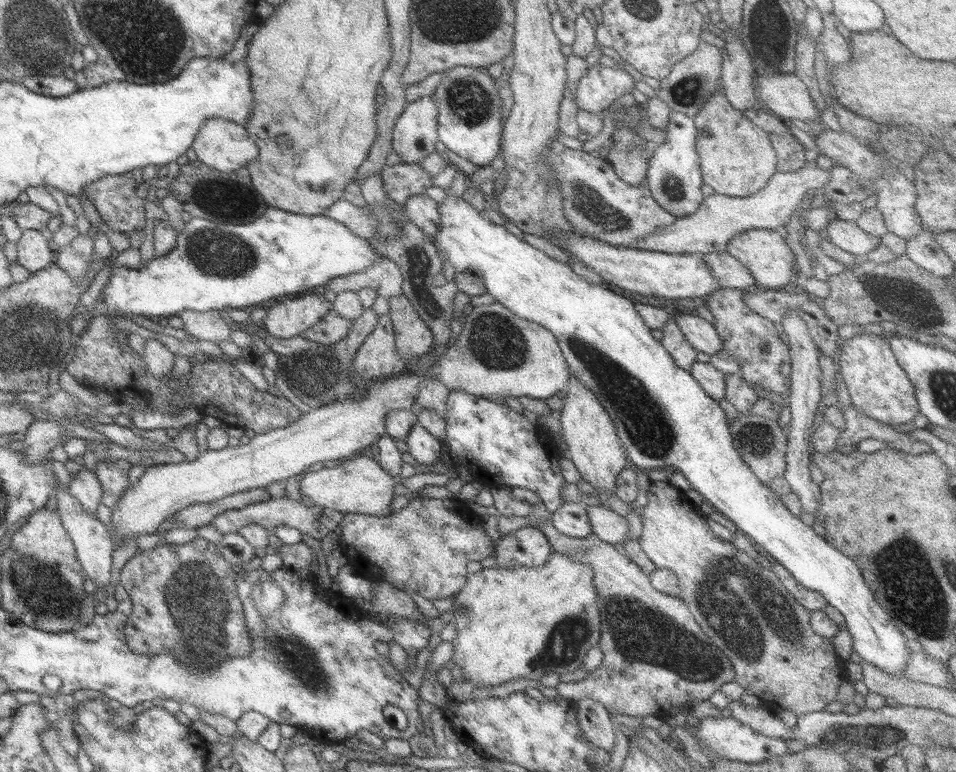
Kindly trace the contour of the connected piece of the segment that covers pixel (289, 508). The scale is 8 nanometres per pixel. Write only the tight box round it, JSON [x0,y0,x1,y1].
[210,496,344,541]

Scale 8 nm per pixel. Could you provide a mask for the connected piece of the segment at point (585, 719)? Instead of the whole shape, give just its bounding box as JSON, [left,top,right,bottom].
[574,698,616,754]

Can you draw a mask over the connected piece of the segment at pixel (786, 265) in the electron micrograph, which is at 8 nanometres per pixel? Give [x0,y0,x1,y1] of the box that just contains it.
[725,229,796,290]

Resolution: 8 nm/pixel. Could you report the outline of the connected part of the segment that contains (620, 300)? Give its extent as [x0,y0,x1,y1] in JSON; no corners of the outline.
[431,189,910,676]

